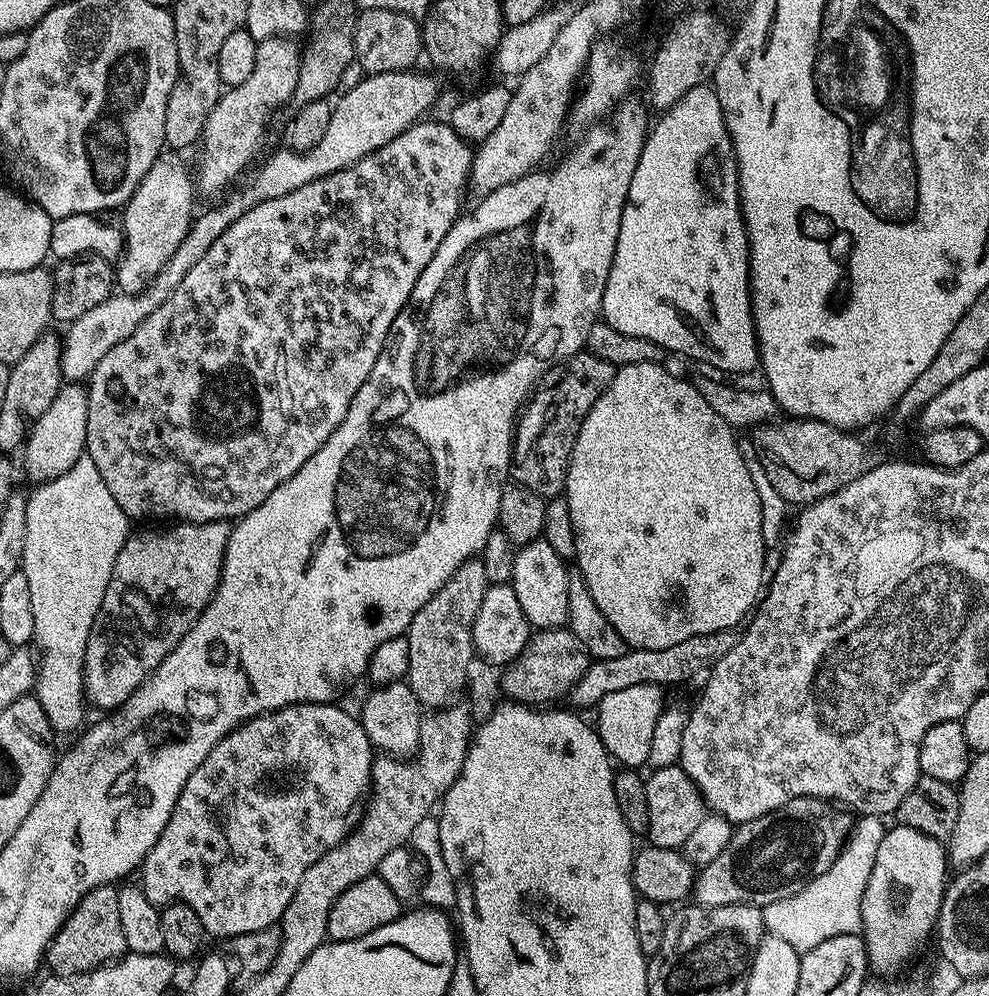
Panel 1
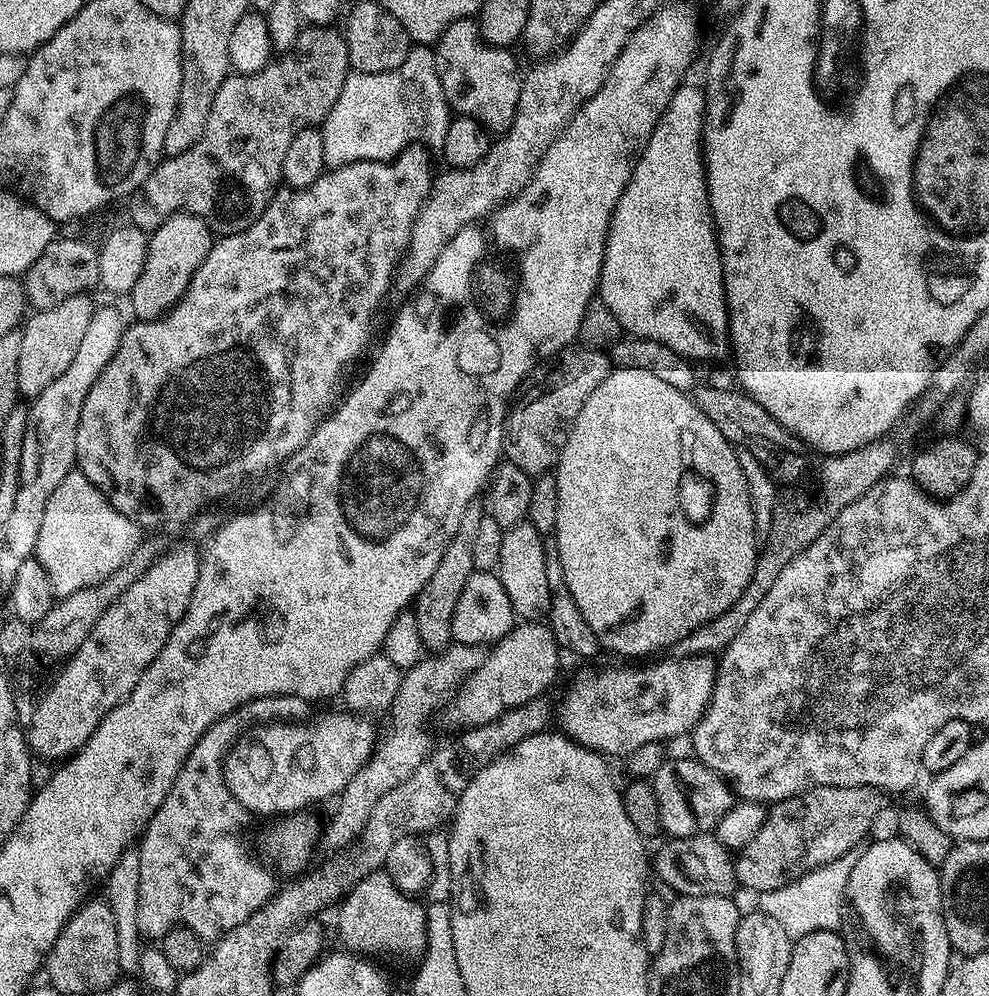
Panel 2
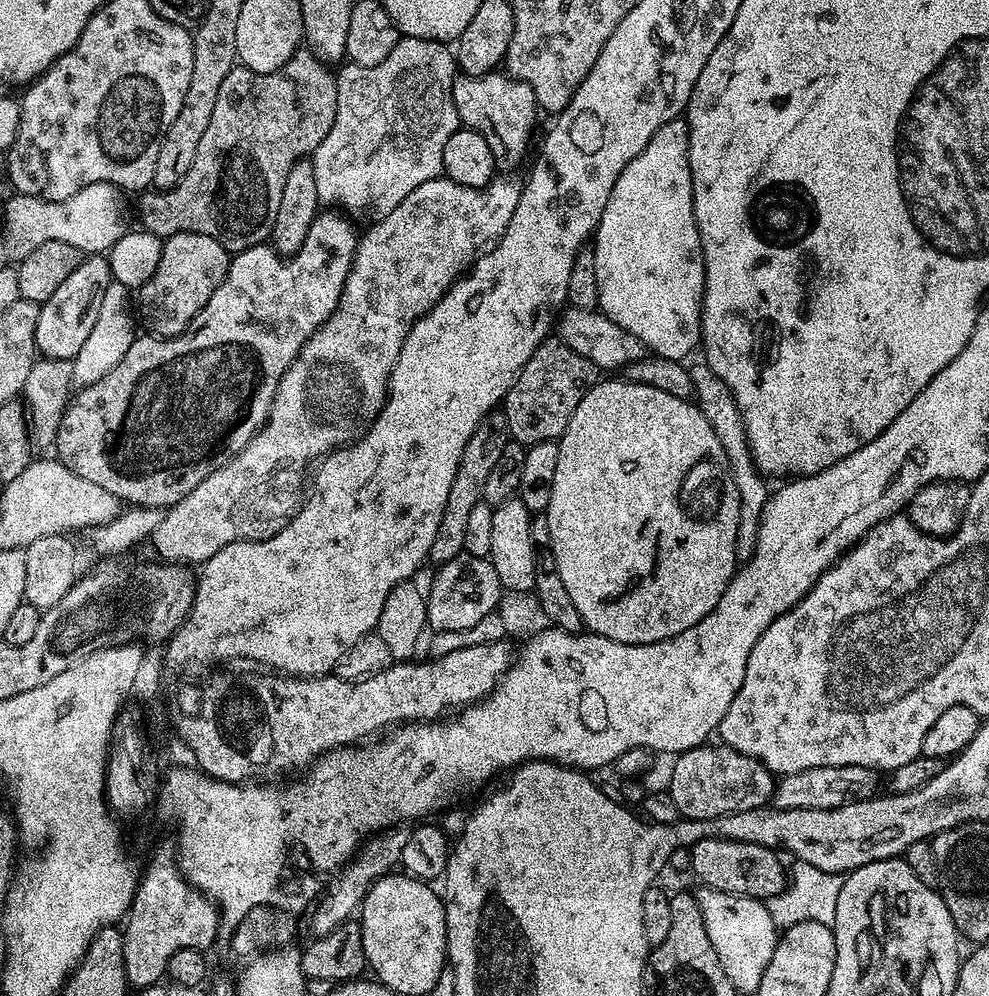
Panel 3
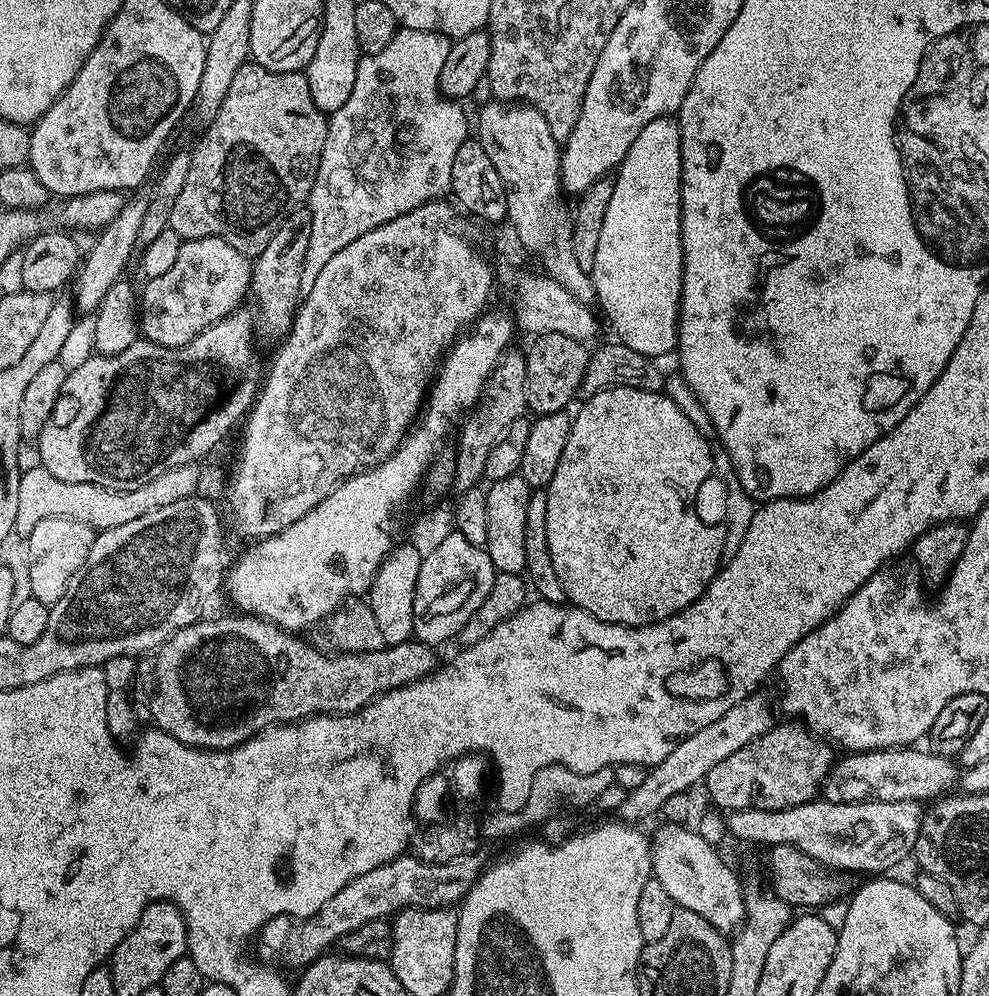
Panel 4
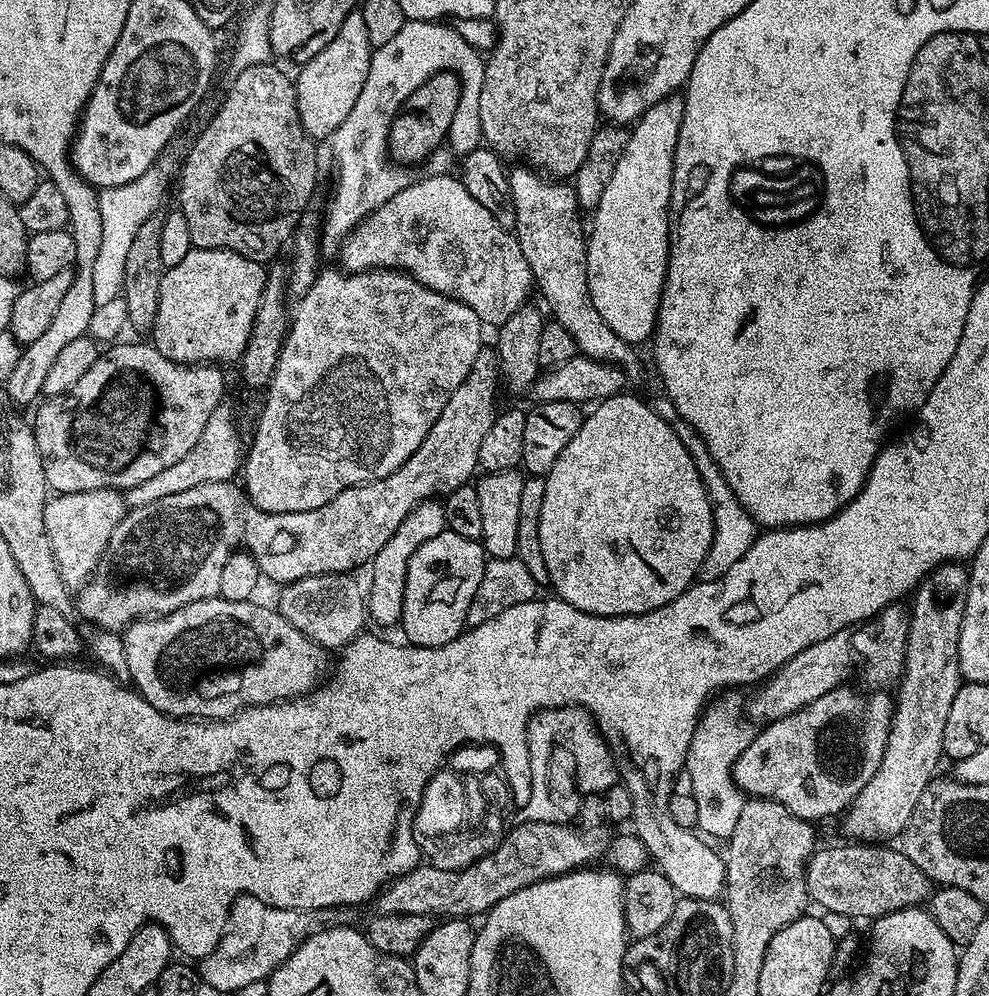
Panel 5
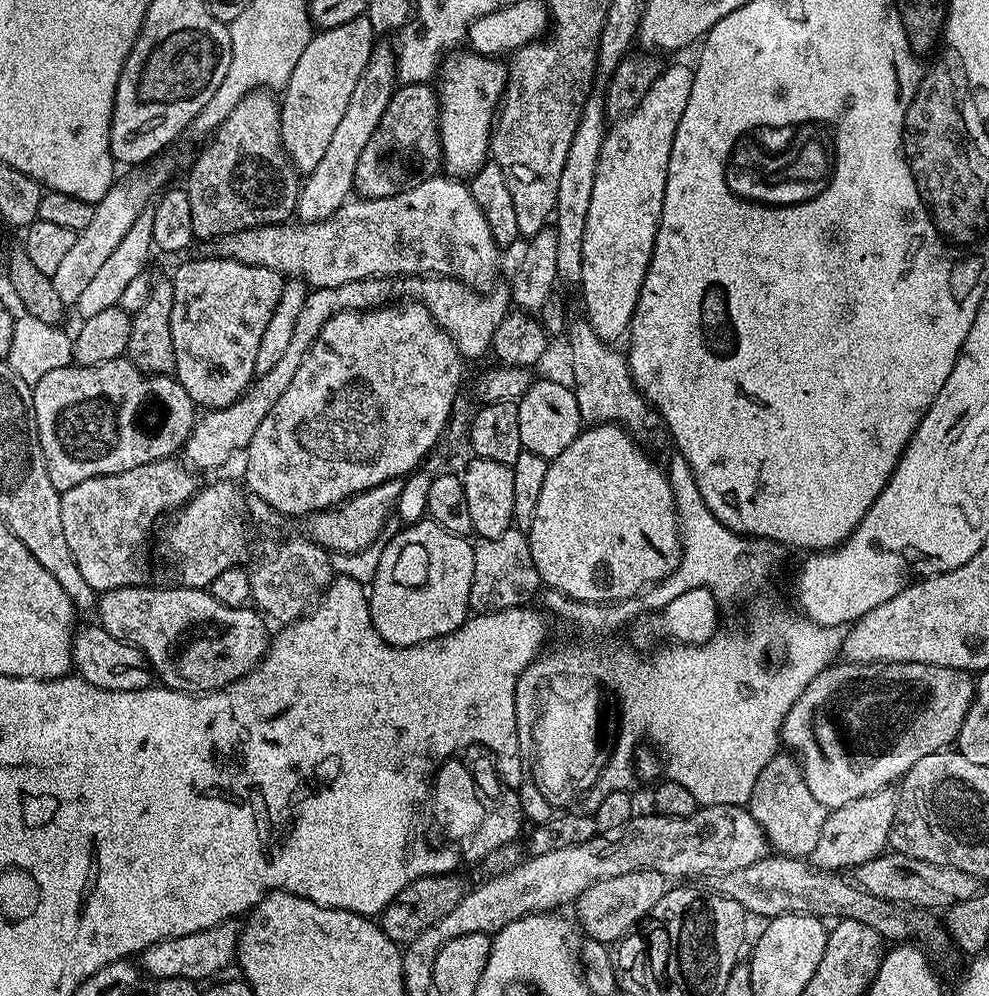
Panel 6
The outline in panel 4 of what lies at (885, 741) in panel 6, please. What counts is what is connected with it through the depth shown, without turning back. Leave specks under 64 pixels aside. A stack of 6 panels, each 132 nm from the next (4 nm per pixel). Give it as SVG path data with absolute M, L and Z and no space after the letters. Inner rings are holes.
M777 723L754 743L734 750L730 758L718 762L718 766L708 772L708 796L718 807L724 808L720 810L782 810L817 799L834 763L833 745L808 731L803 723L784 723L788 724Z

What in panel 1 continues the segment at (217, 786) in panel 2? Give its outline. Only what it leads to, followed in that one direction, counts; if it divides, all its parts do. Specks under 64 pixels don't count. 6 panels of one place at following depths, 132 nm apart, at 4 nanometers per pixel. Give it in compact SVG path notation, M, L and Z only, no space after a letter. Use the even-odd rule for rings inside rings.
M336 702L331 704L287 704L285 708L279 708L277 712L266 712L262 716L255 716L253 720L245 720L244 723L239 724L226 738L222 738L218 742L218 746L214 746L210 750L210 754L204 759L202 766L198 766L198 770L194 770L194 774L190 774L190 778L186 778L186 786L182 786L182 790L178 794L178 802L174 806L174 810L166 822L166 830L162 830L162 832L158 834L158 842L154 842L152 849L146 854L143 864L141 864L138 869L138 877L140 876L140 880L138 880L139 887L144 889L146 898L151 904L163 906L165 904L179 902L190 906L190 910L194 910L194 914L198 914L198 918L202 918L202 926L209 937L222 936L221 938L229 938L232 936L250 934L251 931L266 930L283 918L286 906L290 906L290 898L294 898L294 890L298 890L298 882L302 882L302 874L306 874L306 870L310 870L310 866L314 862L318 862L318 858L322 858L322 854L326 854L331 848L337 848L338 845L348 837L349 832L359 824L362 815L362 805L365 803L366 797L369 795L372 787L374 749L370 738L366 734L364 727L360 724L359 719L357 719L353 713L351 716L346 709L339 708L338 705L339 703ZM268 772L304 772L304 776L298 777L289 788L267 788Z

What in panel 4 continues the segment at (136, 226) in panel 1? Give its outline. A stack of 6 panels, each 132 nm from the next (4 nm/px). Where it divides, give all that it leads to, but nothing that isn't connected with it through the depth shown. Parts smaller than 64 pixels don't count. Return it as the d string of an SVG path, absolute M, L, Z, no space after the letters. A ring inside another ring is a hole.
M202 238L201 240L185 240L178 250L178 262L166 270L166 274L158 274L147 281L148 285L139 293L139 331L143 339L163 348L181 348L186 346L202 330L206 330L219 320L224 320L245 303L252 287L252 260L244 256L230 242L222 242L222 238Z

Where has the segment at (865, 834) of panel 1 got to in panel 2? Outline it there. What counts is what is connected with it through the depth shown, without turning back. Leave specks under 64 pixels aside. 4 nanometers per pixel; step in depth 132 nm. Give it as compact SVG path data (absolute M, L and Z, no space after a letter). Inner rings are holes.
M847 852L829 864L823 864L802 878L782 886L778 890L759 893L759 911L770 915L786 930L791 938L799 938L806 934L814 934L818 930L835 932L841 926L840 919L846 916L846 897L850 870L854 870L854 862L858 862L860 852Z

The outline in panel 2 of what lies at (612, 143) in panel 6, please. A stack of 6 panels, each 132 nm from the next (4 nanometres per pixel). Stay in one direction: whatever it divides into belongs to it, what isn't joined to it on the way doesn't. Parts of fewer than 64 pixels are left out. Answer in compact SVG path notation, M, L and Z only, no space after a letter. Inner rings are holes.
M681 83L670 98L662 118L658 118L658 126L654 126L654 134L650 134L650 142L646 142L643 152L636 160L630 182L626 186L622 198L618 198L618 206L612 212L608 237L604 243L604 261L600 271L598 299L606 306L610 306L610 314L614 314L614 318L618 318L621 329L627 335L662 342L666 346L670 346L670 350L682 354L686 359L699 362L699 360L716 360L719 356L727 357L730 352L730 341L728 338L728 307L726 306L726 290L724 289L724 267L720 257L720 244L716 241L716 227L712 221L710 202L708 201L708 179L704 173L704 111L706 110L706 102L704 101L703 87L696 85L695 88L694 85L688 83Z

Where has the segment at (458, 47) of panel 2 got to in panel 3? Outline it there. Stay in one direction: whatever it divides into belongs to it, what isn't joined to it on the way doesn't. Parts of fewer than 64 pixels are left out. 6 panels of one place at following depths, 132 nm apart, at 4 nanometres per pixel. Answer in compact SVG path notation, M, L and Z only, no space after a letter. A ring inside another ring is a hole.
M497 70L481 76L457 75L452 84L454 106L458 110L461 125L486 138L490 154L494 154L497 169L516 168L528 156L532 144L532 131L536 128L538 105L534 90L526 82Z

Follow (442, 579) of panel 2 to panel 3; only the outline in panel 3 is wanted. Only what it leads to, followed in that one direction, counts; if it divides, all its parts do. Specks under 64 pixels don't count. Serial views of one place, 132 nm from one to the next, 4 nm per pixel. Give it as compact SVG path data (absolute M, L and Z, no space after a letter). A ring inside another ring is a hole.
M484 430L475 432L470 442L466 442L466 450L462 450L462 458L458 462L458 474L450 486L450 498L446 500L446 511L442 514L442 526L438 526L438 538L428 551L428 560L434 562L433 565L439 566L450 562L455 556L464 552L470 510L474 510L474 506L482 503L486 490L486 477L489 476L490 470L494 470L494 465L500 457L501 445L488 444L486 432Z

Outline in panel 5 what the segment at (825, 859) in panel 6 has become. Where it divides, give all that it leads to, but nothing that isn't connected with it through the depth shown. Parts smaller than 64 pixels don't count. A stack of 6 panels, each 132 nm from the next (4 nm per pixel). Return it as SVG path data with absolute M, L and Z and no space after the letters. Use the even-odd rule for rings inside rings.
M941 562L914 589L911 597L912 612L910 608L908 616L908 642L904 645L904 671L898 684L900 700L898 696L894 704L892 733L888 735L886 750L874 778L870 778L870 782L862 786L860 793L852 799L843 813L844 832L848 835L845 837L871 838L876 842L891 841L888 840L891 836L892 839L899 837L910 822L926 786L937 775L936 767L944 756L946 714L950 714L950 702L954 702L954 694L958 694L962 683L958 662L958 638L962 630L964 603L968 593L968 573L969 569L963 563Z

